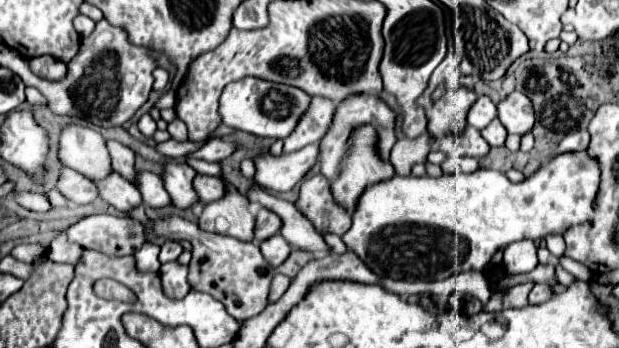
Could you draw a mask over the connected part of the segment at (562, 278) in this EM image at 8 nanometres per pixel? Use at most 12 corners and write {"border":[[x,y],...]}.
{"border":[[552,257],[550,263],[556,270],[556,281],[567,286],[576,279],[560,267],[558,259]]}

